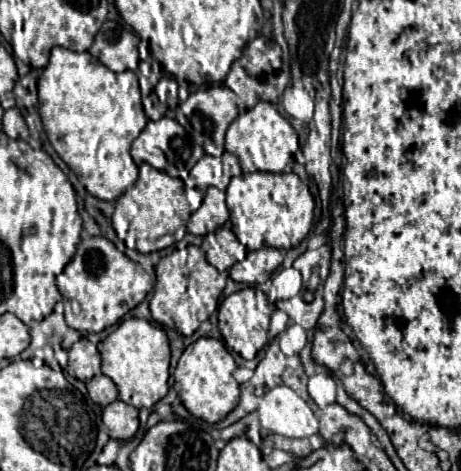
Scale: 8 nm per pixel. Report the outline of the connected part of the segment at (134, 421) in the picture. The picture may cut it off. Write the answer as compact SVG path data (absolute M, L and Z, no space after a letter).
M116 399L102 411L102 421L116 441L128 441L138 431L138 409Z

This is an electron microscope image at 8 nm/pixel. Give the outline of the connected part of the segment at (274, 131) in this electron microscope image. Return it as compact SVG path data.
M260 101L254 109L248 109L242 115L238 115L226 133L226 151L238 157L244 173L254 173L254 171L282 173L284 167L293 160L292 156L299 147L294 127L276 111L272 103L264 101Z

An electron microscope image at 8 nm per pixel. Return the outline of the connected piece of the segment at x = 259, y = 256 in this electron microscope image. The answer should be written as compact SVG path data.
M262 247L258 251L250 251L246 253L244 261L236 263L230 269L230 277L246 285L264 283L272 275L272 271L283 262L283 259L281 250L274 249L274 247Z

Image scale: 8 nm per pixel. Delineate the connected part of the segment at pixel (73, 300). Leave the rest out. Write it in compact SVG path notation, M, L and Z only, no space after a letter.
M106 237L84 239L72 261L58 275L58 289L64 297L64 315L68 327L78 333L100 333L106 327L118 323L128 311L132 311L154 287L150 275L120 253Z

